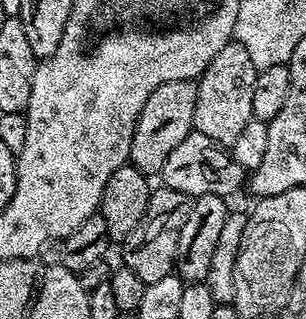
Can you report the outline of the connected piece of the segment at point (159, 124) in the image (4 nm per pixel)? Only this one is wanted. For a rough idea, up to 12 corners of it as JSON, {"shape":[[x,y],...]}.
{"shape":[[161,83],[137,119],[130,164],[162,174],[193,131],[197,84]]}

